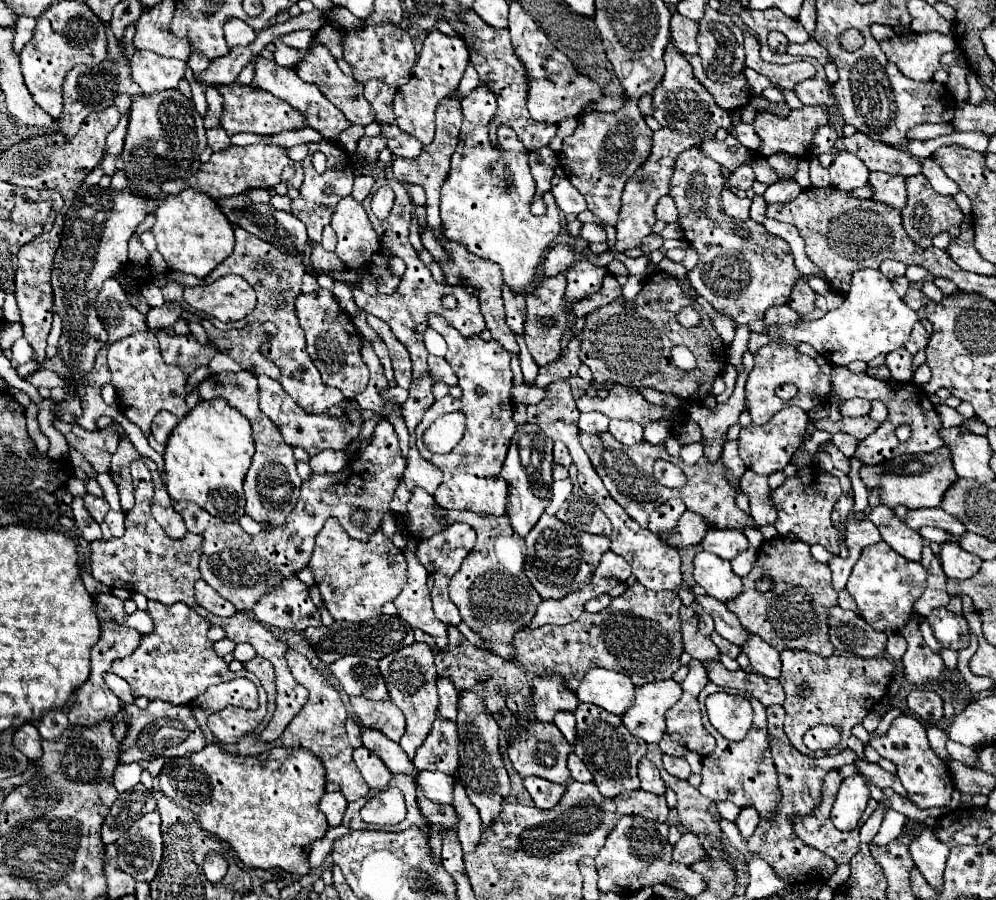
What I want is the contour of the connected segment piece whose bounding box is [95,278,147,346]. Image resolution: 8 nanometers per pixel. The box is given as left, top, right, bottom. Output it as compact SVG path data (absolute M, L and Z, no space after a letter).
M107 278L103 282L103 288L95 300L95 310L109 334L107 346L135 332L147 330L145 316L141 316L141 312L129 304L129 298L115 278Z

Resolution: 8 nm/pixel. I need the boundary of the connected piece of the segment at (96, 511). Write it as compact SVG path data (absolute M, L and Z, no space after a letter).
M91 494L85 496L85 504L87 504L89 514L91 514L99 524L105 520L105 514L111 510L105 498L95 498L95 496L91 496Z

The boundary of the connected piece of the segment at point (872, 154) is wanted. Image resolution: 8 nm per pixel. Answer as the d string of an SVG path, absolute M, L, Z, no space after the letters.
M855 132L853 136L843 136L843 144L845 150L855 154L869 170L881 170L881 172L901 174L901 176L913 176L921 172L919 160L893 146L871 140L861 132Z

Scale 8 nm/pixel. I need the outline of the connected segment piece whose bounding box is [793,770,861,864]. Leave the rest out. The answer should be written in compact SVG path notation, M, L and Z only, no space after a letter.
M833 770L831 774L827 774L825 782L823 782L823 792L821 792L821 802L815 806L815 810L807 816L795 816L793 820L793 830L795 834L811 848L819 848L823 854L827 854L829 858L833 858L837 864L849 864L851 856L855 852L859 852L859 828L857 826L855 830L851 832L839 832L833 824L831 824L831 818L829 818L829 812L831 812L831 804L835 802L835 796L837 796L837 790L839 790L839 784L841 784L841 776L837 774L837 770Z

